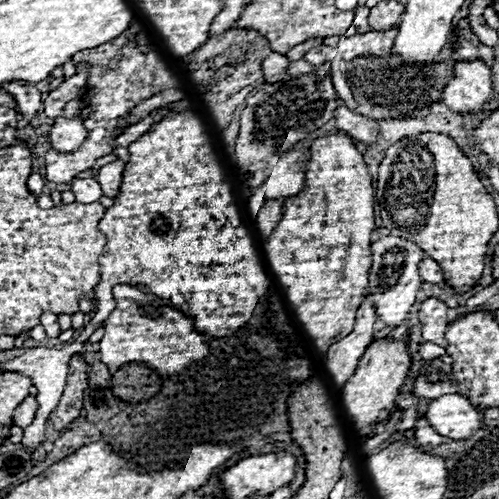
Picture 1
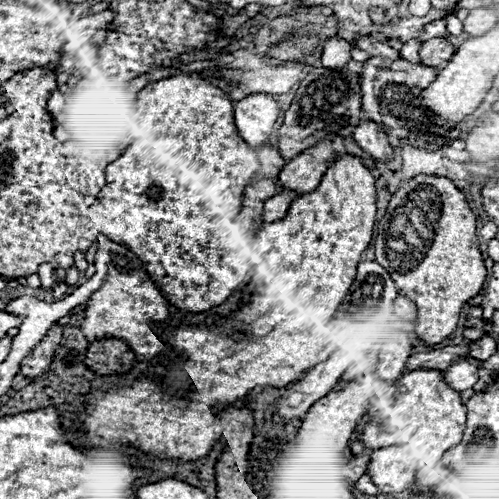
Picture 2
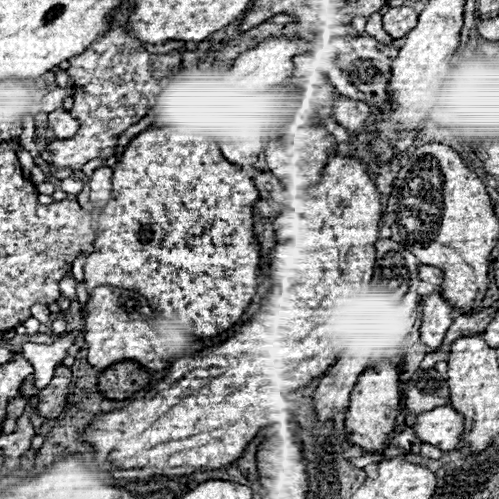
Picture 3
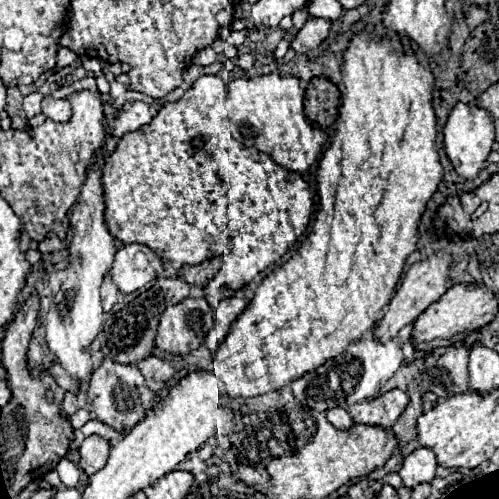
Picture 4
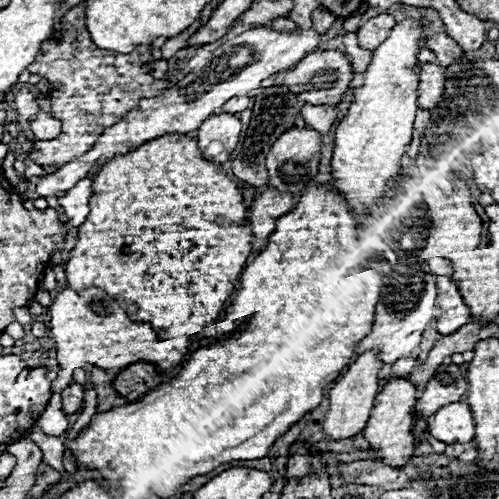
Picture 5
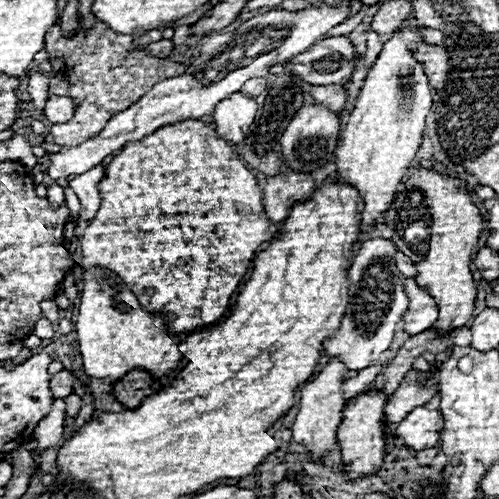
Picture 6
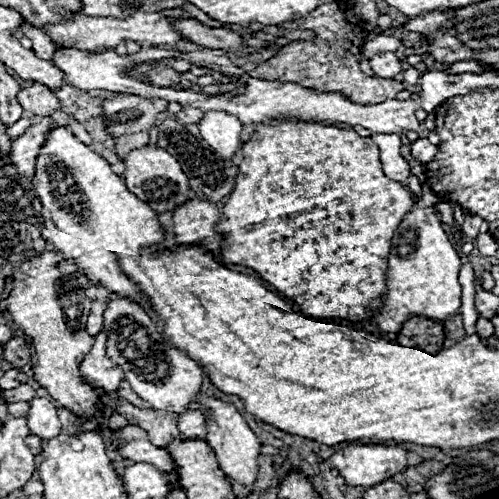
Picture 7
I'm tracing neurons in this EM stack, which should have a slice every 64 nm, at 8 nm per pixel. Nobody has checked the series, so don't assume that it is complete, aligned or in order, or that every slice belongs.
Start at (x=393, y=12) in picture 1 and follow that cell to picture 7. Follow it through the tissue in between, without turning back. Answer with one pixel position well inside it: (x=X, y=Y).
(x=38, y=100)

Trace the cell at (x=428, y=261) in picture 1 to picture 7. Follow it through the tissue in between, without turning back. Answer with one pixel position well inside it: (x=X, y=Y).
(x=95, y=318)

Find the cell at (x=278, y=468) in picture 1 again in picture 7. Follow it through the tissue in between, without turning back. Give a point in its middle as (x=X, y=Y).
(x=359, y=465)

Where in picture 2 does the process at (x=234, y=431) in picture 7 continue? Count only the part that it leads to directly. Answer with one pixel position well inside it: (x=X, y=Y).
(x=316, y=383)

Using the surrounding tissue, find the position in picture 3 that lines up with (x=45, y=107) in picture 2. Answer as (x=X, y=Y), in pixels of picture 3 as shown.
(x=18, y=176)

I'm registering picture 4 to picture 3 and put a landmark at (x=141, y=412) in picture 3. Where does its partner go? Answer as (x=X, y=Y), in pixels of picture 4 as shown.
(x=357, y=109)

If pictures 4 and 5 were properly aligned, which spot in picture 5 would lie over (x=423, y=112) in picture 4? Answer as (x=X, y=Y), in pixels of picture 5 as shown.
(x=193, y=458)

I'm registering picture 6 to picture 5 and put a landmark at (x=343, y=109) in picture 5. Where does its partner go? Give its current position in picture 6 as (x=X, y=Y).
(x=356, y=93)

